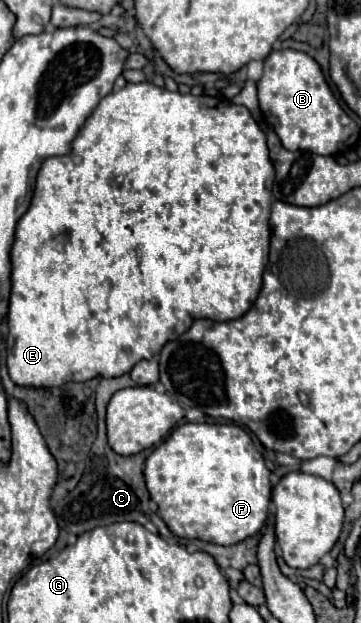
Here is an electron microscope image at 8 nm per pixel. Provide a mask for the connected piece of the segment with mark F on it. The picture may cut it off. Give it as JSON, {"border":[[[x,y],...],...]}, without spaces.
{"border":[[[192,424],[178,426],[146,460],[144,468],[150,498],[158,504],[158,516],[180,538],[198,538],[212,544],[238,544],[262,530],[268,518],[272,496],[270,470],[262,454],[254,448],[248,432],[236,424]]]}

